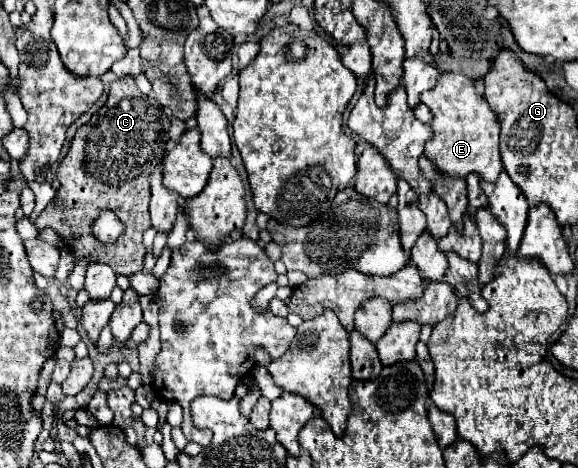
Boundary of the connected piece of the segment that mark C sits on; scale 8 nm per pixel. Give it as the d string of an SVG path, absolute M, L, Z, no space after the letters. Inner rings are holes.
M132 76L112 82L106 106L92 116L90 124L78 128L66 158L60 162L56 172L60 182L56 200L50 208L40 212L34 222L36 228L54 228L70 248L74 262L80 258L90 258L90 262L108 264L116 274L122 276L140 272L146 254L142 246L142 234L148 230L148 176L164 158L166 142L170 142L168 128L170 118L162 112L160 104L136 88ZM106 208L114 210L126 226L124 236L112 246L98 242L90 230L90 224Z

